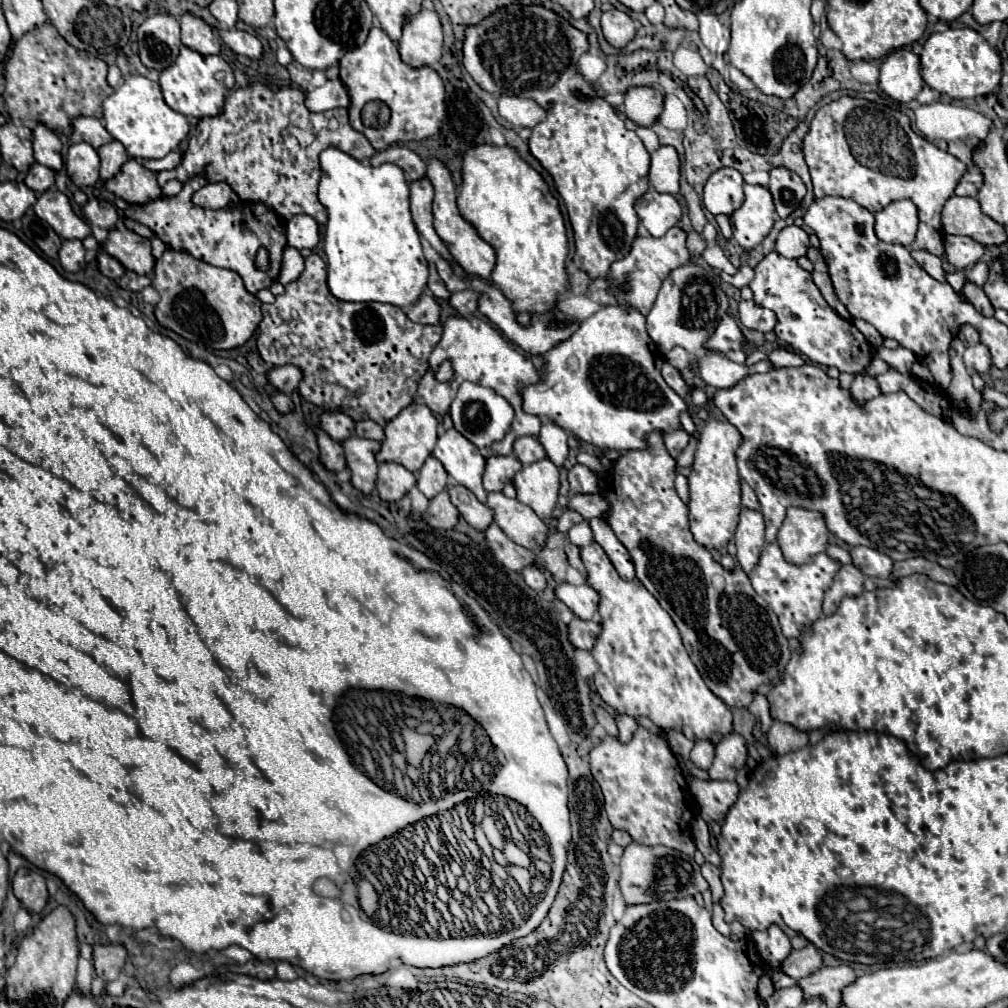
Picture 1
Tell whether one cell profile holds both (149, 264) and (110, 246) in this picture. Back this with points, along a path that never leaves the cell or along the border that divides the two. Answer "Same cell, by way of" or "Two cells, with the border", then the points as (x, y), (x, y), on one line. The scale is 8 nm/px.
Same cell, by way of (143, 267)

